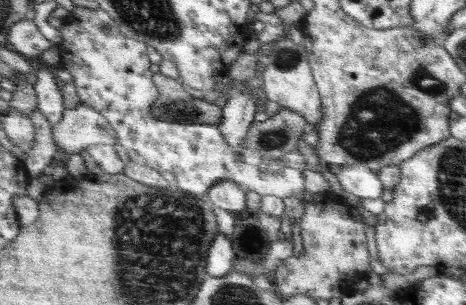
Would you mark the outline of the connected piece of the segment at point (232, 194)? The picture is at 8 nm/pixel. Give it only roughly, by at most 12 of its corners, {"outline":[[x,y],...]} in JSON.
{"outline":[[219,180],[205,199],[238,214],[246,208],[247,190],[233,180]]}

